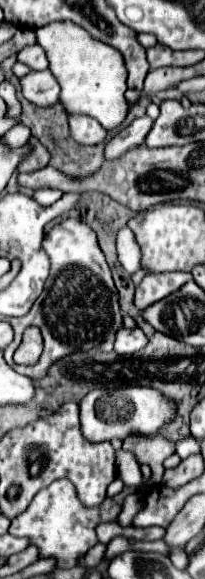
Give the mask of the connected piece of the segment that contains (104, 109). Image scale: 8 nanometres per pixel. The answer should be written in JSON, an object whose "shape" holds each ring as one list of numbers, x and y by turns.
{"shape":[[50,23,34,31,38,45,42,45,48,55,50,71,62,87,60,101,66,111,94,117,108,131,118,127,128,111,128,101,124,97,126,67,120,51,102,41,94,41,88,31,74,27,74,23]]}

